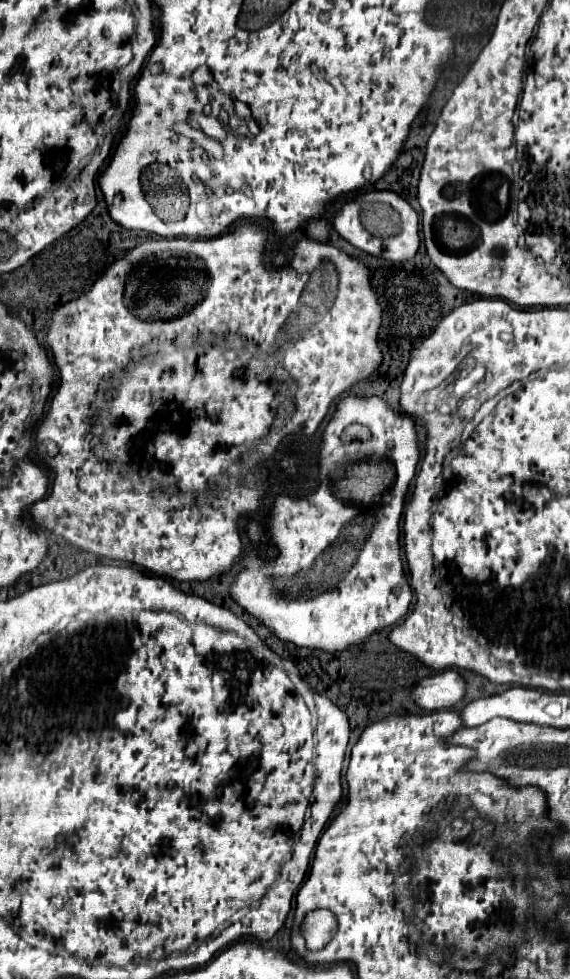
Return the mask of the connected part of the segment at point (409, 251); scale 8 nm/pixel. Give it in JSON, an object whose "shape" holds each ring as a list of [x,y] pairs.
{"shape":[[[369,191],[359,195],[355,201],[349,201],[341,207],[333,225],[339,235],[357,249],[395,263],[413,259],[421,245],[417,211],[393,191]]]}

